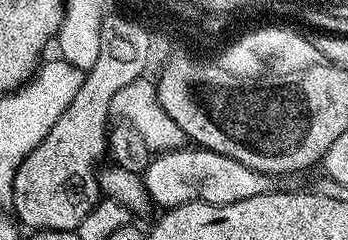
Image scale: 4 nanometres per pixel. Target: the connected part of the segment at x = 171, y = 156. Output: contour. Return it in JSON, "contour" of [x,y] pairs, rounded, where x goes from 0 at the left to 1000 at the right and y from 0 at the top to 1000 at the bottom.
{"contour":[[[529,604],[497,629],[468,629],[431,658],[411,717],[417,783],[437,842],[463,871],[511,863],[529,846],[603,846],[664,854],[675,838],[710,838],[710,821],[744,821],[787,792],[787,733],[736,713],[675,654],[598,629],[592,613]]]}

